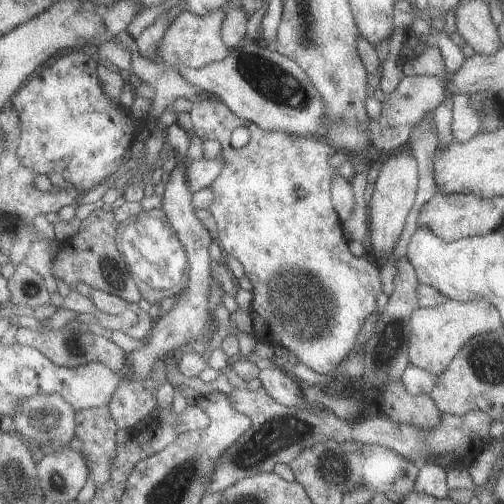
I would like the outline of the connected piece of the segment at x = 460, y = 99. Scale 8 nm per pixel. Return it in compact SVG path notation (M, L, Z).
M456 93L453 96L453 117L451 129L453 140L459 143L470 140L481 130L481 118L479 112L469 101L469 96L464 93Z

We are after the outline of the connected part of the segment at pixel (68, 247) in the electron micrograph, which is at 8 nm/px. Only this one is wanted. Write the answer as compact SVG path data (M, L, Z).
M102 208L92 211L88 217L81 220L78 232L62 241L60 249L55 254L51 273L56 280L62 280L73 288L78 282L84 282L93 289L120 297L127 303L136 302L141 298L141 292L132 278L123 254L116 246L116 232L119 222L113 211L107 212Z

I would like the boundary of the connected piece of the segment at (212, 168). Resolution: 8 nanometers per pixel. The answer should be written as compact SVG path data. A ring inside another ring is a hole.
M221 154L212 160L179 157L179 161L185 166L187 185L191 194L209 187L220 174L223 165Z

